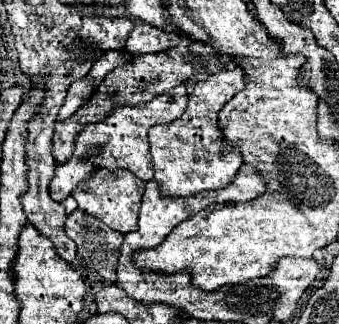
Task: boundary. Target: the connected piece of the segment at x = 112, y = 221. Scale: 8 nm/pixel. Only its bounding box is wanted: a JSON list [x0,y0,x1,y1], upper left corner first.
[72,170,144,234]

